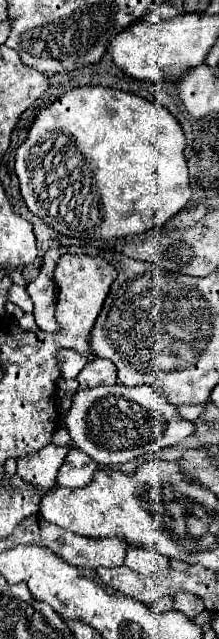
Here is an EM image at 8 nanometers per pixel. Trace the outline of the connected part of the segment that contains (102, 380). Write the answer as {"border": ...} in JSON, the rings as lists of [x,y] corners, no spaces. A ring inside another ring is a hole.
{"border":[[[93,359],[87,363],[81,373],[77,375],[81,387],[95,387],[95,385],[115,385],[117,383],[117,367],[107,359]]]}

